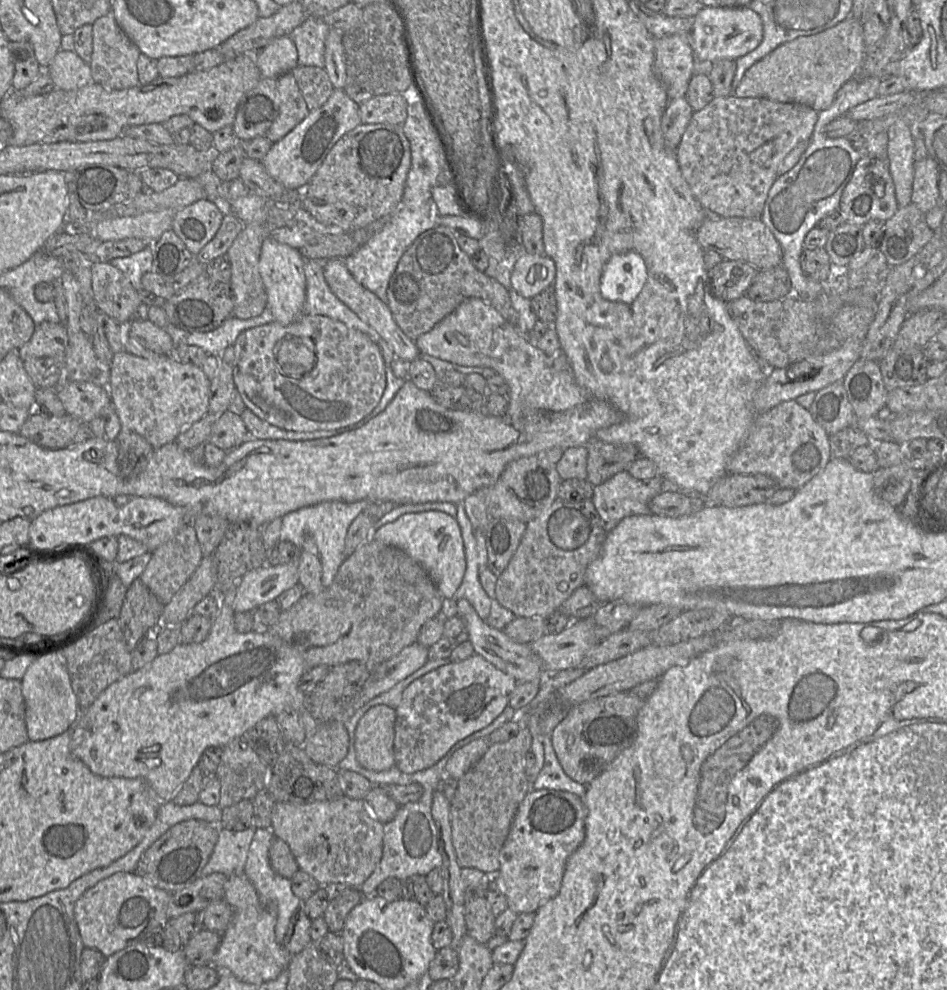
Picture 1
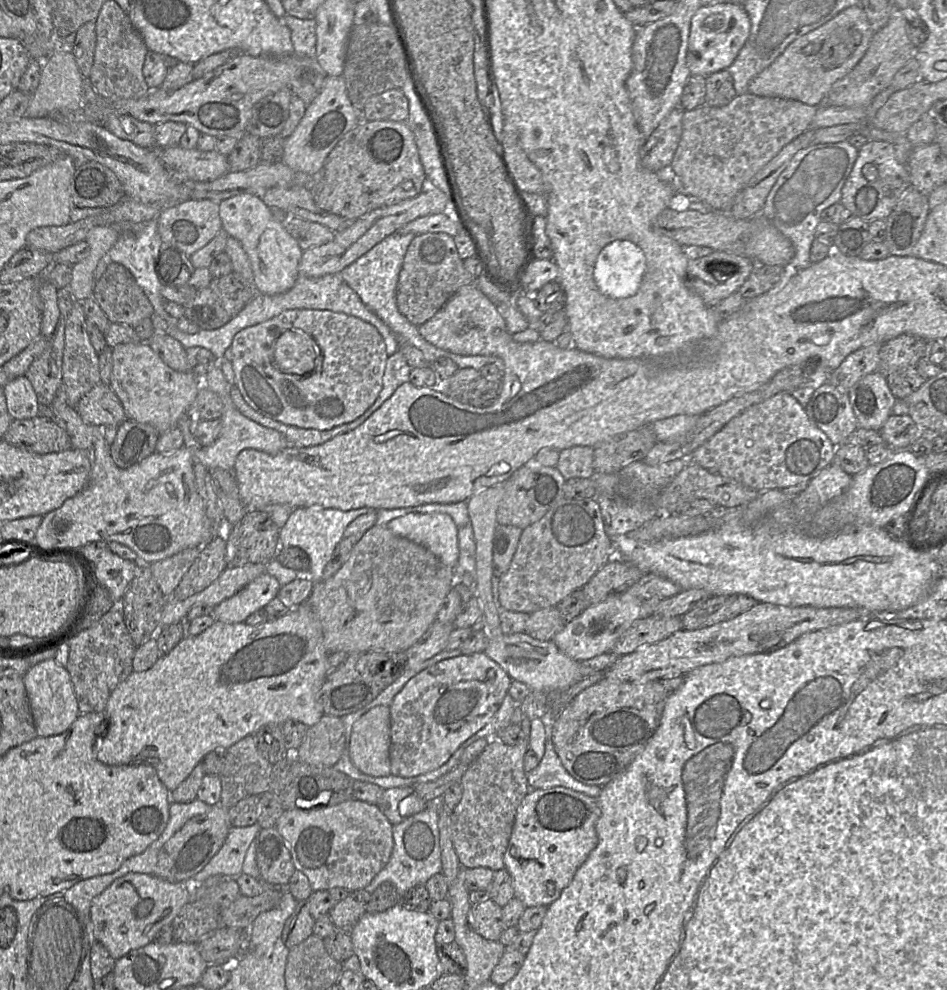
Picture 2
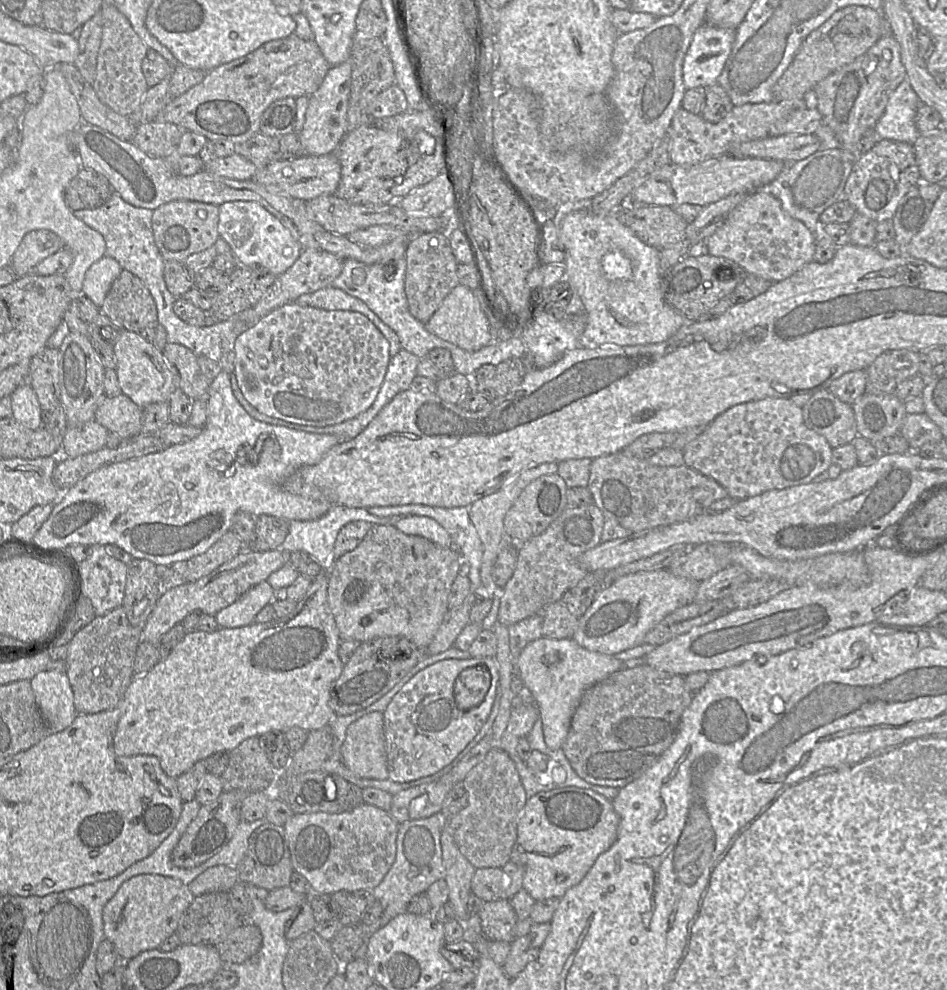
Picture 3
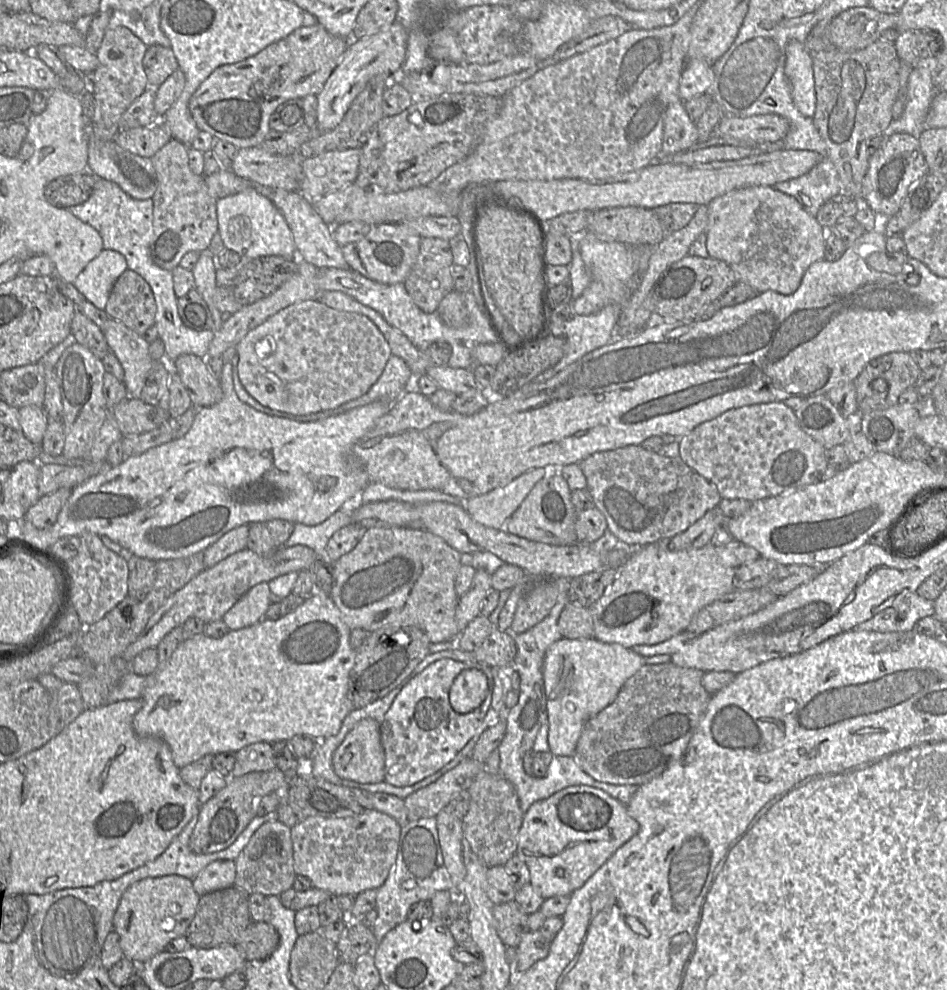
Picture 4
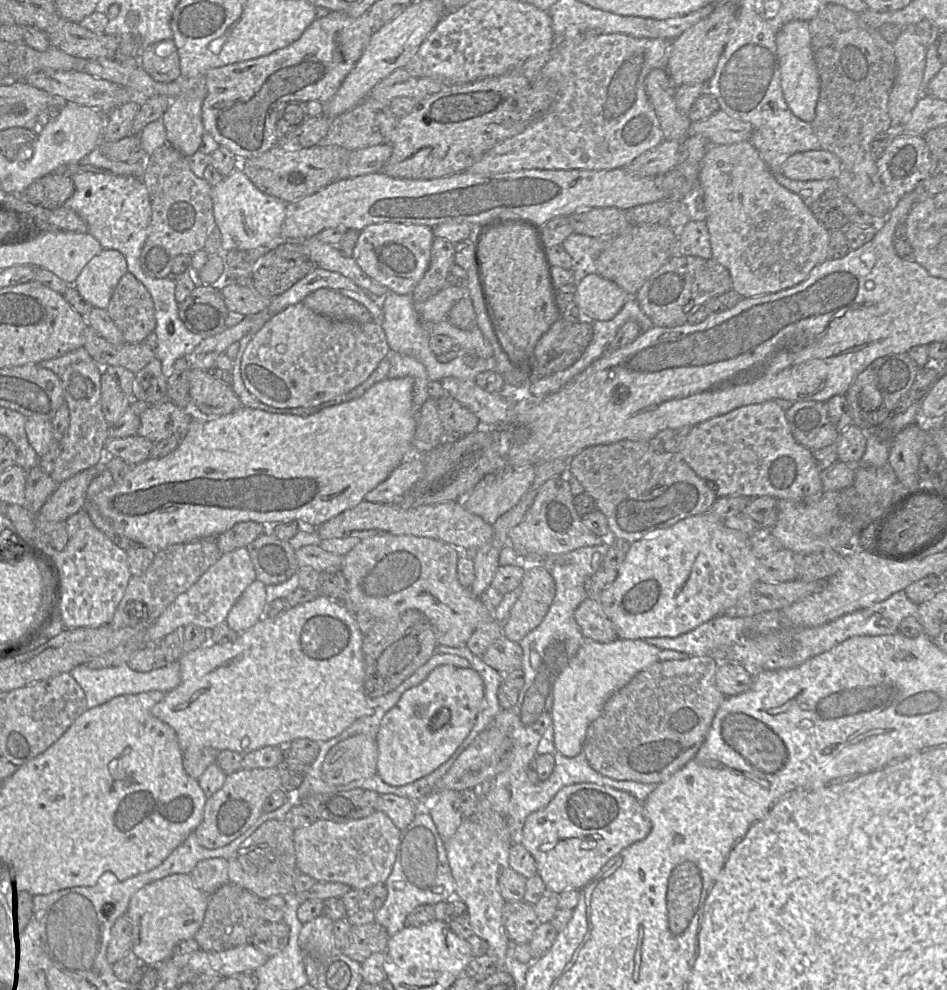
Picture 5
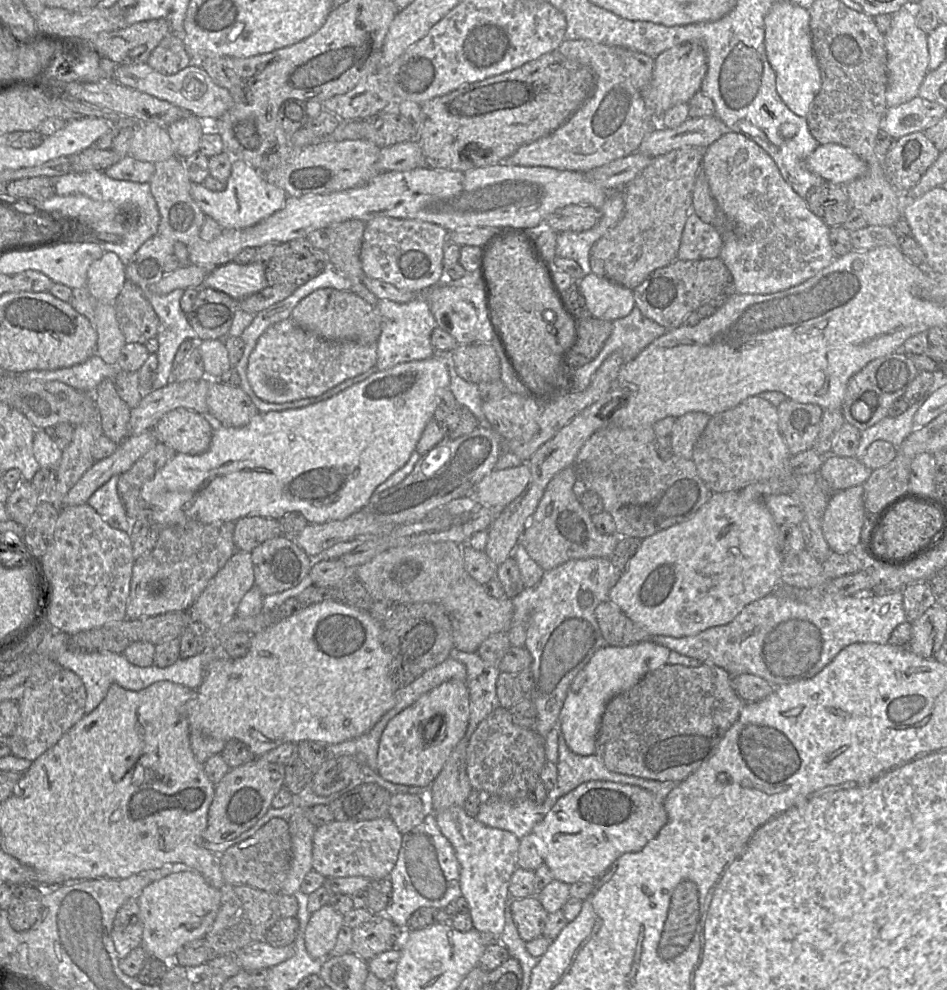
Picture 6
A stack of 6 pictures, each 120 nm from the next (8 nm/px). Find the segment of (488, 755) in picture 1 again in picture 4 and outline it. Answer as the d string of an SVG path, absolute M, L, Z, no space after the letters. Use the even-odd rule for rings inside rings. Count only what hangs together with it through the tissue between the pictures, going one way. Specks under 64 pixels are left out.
M486 770L476 776L467 791L470 794L470 806L462 818L462 826L469 846L486 866L503 866L516 854L518 845L518 832L524 815L518 794L500 773Z

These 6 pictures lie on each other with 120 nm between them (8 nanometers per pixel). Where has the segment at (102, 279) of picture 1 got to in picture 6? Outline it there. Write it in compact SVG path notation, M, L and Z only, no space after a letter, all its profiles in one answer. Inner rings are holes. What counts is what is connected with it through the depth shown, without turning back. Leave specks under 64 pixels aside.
M127 279L113 305L126 343L145 344L156 337L159 317L141 287Z

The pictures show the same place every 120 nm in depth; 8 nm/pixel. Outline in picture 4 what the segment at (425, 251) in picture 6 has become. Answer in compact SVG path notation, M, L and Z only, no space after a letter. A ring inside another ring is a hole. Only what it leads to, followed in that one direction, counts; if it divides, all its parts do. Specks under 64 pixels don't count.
M385 223L372 226L364 238L341 246L341 251L349 268L364 277L383 284L404 283L417 260L421 238L404 224Z

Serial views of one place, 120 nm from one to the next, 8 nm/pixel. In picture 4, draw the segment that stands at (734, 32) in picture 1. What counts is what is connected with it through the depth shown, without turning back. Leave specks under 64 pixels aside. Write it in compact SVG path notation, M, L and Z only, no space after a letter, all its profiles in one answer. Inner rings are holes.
M690 59L682 72L679 97L687 101L708 91L714 80L712 65L700 59Z

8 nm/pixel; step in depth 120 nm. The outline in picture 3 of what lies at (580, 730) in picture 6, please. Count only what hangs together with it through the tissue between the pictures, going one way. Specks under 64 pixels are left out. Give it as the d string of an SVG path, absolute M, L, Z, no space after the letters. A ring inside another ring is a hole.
M539 638L523 648L515 663L515 674L535 698L543 723L544 740L550 750L562 748L585 690L622 670L623 666L624 662L614 655L589 651L572 638Z

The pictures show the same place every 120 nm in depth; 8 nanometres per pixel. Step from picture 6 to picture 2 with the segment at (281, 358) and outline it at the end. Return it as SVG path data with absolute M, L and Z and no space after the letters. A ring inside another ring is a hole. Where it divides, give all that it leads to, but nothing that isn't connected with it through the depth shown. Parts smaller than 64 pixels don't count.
M292 309L282 312L281 314L254 326L250 326L239 331L233 338L231 344L232 351L232 366L235 373L235 383L238 387L245 402L258 413L281 422L286 425L296 426L305 429L318 429L329 430L335 426L339 426L345 423L352 422L360 417L377 399L382 387L383 376L385 371L388 355L386 352L385 342L377 329L371 324L363 321L360 318L350 316L344 313L337 313L327 310L312 310L312 309ZM287 331L306 333L312 340L313 345L316 348L317 357L315 359L315 368L312 372L304 375L286 374L279 370L274 358L275 343L277 339Z

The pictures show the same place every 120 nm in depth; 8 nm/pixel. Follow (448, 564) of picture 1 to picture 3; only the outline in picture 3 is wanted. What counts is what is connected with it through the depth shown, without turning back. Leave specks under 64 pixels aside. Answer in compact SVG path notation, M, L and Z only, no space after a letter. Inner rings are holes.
M406 516L397 521L394 527L407 535L420 536L445 548L452 548L449 533L435 520L426 516Z

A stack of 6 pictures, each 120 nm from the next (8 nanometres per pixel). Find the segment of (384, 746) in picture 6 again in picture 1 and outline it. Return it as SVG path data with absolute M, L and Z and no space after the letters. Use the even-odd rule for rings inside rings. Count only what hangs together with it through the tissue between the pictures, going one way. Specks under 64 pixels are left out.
M474 653L460 662L450 662L414 680L402 694L396 708L394 757L404 773L427 769L443 758L458 741L488 726L509 703L517 680Z

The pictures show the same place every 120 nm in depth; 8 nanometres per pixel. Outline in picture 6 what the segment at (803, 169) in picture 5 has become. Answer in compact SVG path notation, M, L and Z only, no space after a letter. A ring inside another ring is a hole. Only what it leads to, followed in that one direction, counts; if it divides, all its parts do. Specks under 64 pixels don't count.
M837 144L819 145L806 158L805 166L825 181L842 186L867 172L867 165L859 156Z

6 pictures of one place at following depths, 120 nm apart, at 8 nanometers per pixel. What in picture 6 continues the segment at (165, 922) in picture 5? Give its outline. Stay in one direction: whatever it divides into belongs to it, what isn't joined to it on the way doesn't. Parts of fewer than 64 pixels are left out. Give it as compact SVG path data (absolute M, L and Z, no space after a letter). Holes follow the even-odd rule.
M185 869L155 881L146 886L137 897L143 923L141 946L148 956L153 956L164 961L173 963L177 951L185 943L205 937L212 927L217 916L220 903L221 891L211 886L197 871Z

